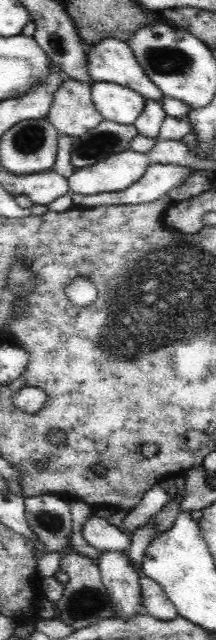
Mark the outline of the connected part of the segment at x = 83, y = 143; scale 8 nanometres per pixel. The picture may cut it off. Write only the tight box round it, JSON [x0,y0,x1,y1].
[70,121,137,169]

